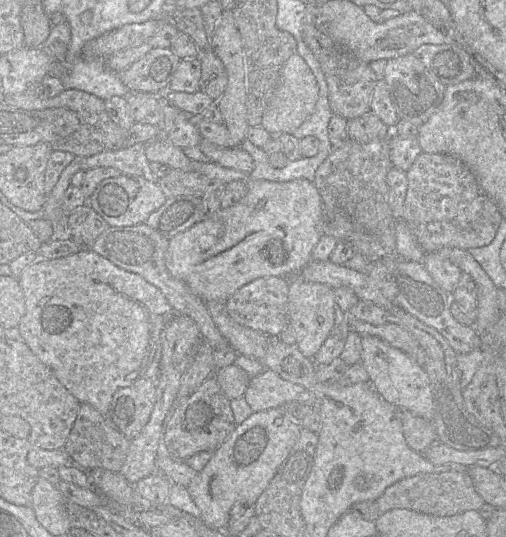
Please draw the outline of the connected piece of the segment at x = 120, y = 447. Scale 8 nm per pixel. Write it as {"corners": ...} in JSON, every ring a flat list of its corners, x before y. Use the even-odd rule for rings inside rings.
{"corners":[[80,404,79,412,63,450,71,463,86,471,105,469,119,472,126,460,130,441,112,428,97,409,88,404]]}

